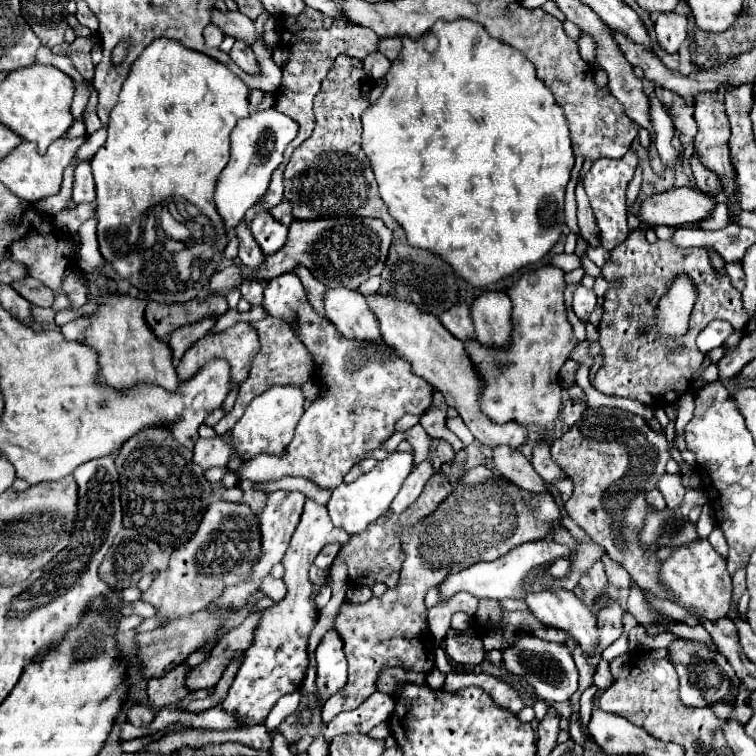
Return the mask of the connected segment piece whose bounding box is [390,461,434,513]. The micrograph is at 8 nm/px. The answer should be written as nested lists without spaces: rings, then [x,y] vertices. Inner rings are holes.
[[[422,461],[418,467],[414,467],[414,471],[412,471],[412,473],[408,475],[408,479],[404,481],[400,493],[398,493],[396,499],[392,501],[390,509],[392,509],[394,513],[402,513],[406,507],[410,507],[410,505],[418,499],[418,495],[422,493],[426,481],[428,481],[432,475],[434,475],[434,467],[432,467],[430,461]]]

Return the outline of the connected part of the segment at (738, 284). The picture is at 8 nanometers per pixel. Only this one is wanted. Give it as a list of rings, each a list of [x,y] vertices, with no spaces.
[[[726,263],[726,273],[730,275],[730,279],[732,279],[732,285],[738,289],[738,291],[742,291],[744,289],[744,271],[742,271],[742,265],[740,263]]]

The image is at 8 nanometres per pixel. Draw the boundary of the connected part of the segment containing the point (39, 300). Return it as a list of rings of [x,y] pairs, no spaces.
[[[26,277],[26,281],[16,281],[16,283],[12,283],[12,287],[14,287],[24,299],[28,299],[30,303],[34,303],[34,305],[38,305],[38,307],[52,307],[54,297],[56,297],[56,293],[54,293],[52,289],[44,287],[44,283],[36,281],[36,279],[32,281],[30,277]]]

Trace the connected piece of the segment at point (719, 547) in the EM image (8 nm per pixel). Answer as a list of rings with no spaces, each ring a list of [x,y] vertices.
[[[716,527],[716,529],[710,533],[708,541],[710,541],[710,545],[712,545],[712,547],[722,555],[722,557],[726,557],[728,547],[726,547],[726,539],[724,539],[724,533],[722,533],[722,529],[720,529],[720,527]]]

